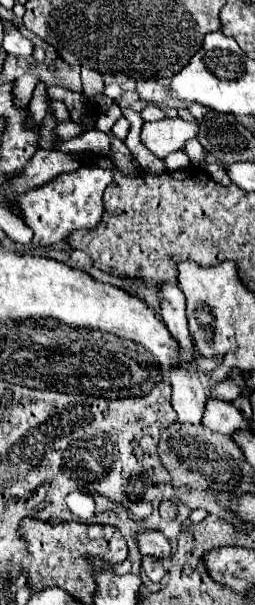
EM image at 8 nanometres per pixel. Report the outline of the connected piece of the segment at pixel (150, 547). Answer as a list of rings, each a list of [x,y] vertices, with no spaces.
[[[146,530],[136,536],[138,548],[144,556],[154,556],[154,558],[168,558],[170,556],[170,544],[168,538],[160,530]]]

